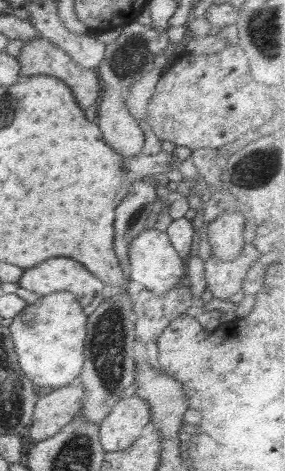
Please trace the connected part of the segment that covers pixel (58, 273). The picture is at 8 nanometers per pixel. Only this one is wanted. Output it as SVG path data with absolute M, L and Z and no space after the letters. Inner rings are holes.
M47 259L39 265L25 269L19 278L20 287L34 291L39 296L49 295L58 291L71 292L81 304L86 315L92 315L98 305L105 300L105 287L103 282L91 271L87 270L81 263L73 259Z

